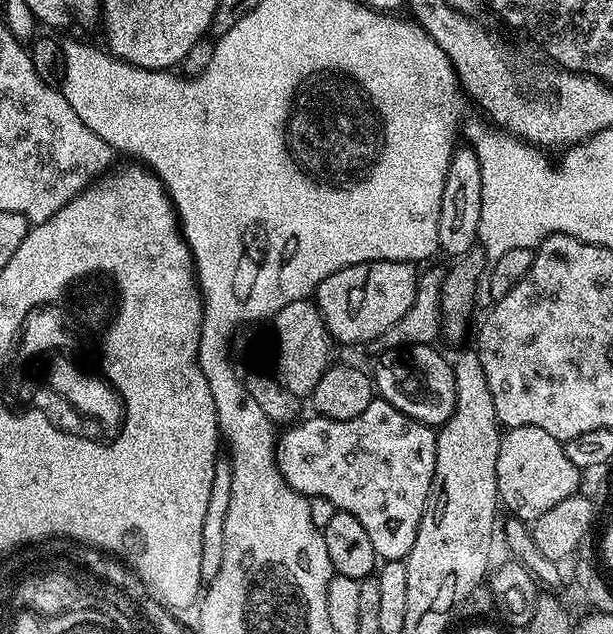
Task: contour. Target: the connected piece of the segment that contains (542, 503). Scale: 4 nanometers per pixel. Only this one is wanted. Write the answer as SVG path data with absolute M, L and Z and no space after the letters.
M515 426L502 433L495 472L500 505L504 509L506 506L512 517L522 520L543 516L543 512L555 508L559 500L567 500L567 496L578 493L580 486L577 485L583 478L582 471L567 460L567 452L560 440L543 432L543 428L530 426Z

